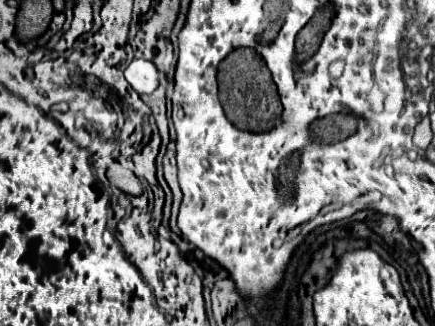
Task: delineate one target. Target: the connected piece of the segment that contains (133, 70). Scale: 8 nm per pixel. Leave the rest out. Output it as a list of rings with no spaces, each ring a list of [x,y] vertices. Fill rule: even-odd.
[[[132,59],[124,71],[124,77],[138,95],[150,95],[158,87],[158,69],[146,59]]]

